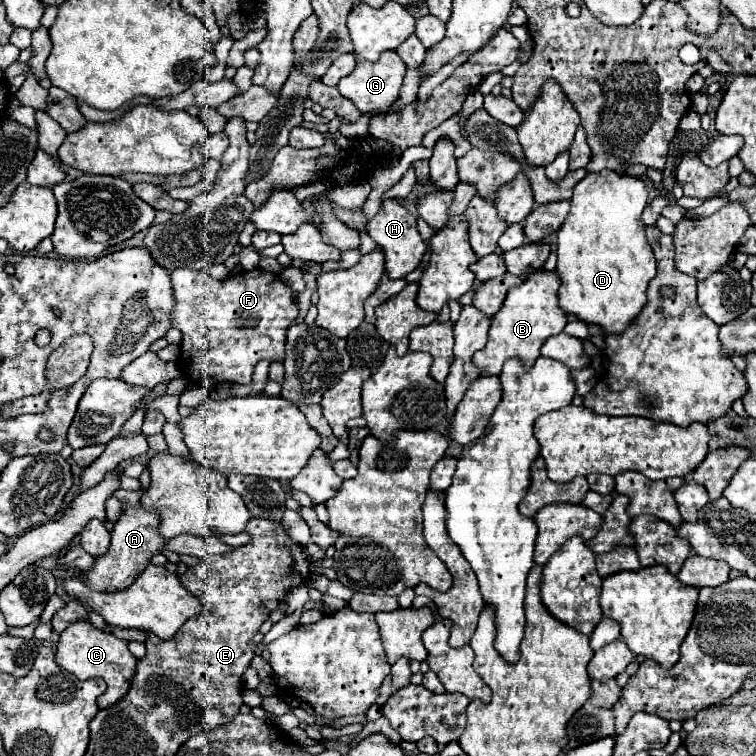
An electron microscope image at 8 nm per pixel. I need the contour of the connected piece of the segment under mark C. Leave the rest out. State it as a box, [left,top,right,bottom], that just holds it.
[55,622,137,708]

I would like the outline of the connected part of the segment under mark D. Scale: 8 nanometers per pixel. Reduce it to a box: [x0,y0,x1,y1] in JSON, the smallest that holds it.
[557,172,657,334]

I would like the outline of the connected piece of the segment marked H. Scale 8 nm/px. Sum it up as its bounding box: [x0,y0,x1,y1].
[365,200,427,280]

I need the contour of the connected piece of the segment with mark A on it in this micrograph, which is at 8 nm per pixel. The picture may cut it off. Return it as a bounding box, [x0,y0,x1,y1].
[83,504,165,592]

